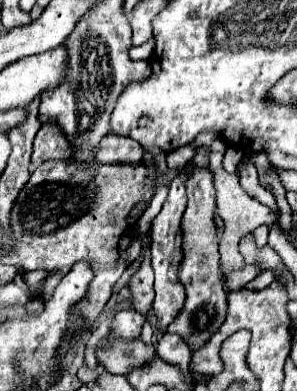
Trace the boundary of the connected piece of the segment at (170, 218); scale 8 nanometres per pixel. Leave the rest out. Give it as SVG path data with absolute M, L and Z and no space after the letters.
M189 164L183 170L179 170L177 176L171 180L167 202L163 204L161 212L155 216L155 220L151 224L151 266L155 270L155 302L153 302L153 310L155 310L155 318L157 318L155 326L161 332L177 316L177 312L181 310L181 306L185 302L185 288L183 288L183 284L179 282L179 276L177 276L177 266L179 266L179 262L183 258L183 252L181 252L181 216L183 216L185 206L187 206L185 172L189 172Z

